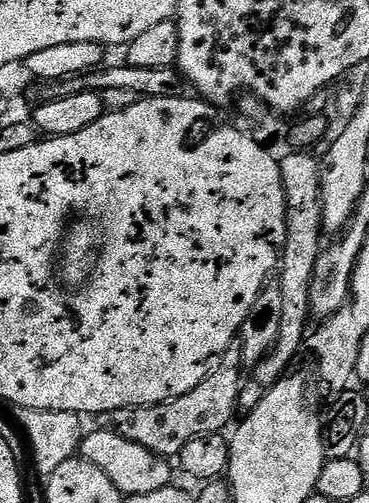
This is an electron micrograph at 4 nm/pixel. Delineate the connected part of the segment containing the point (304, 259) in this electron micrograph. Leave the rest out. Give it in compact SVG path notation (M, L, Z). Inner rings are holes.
M294 150L286 159L280 160L281 180L285 190L285 208L287 209L287 237L281 250L279 264L279 293L283 293L283 322L279 324L277 344L252 368L253 375L244 380L241 396L237 402L242 412L248 413L263 401L263 397L280 381L282 375L290 370L289 362L297 355L307 339L305 322L311 316L311 281L315 273L315 261L319 261L323 244L323 209L321 208L321 165L318 156L304 150Z

